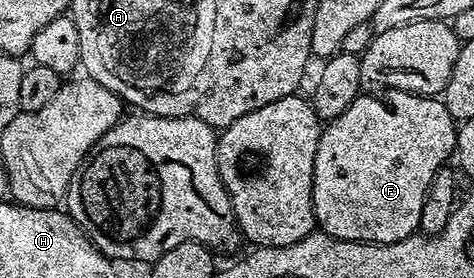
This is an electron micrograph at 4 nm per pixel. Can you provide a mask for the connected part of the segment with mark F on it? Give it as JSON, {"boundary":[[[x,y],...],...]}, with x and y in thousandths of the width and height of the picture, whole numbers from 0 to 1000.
{"boundary":[[[854,324],[825,327],[827,396],[802,353],[774,353],[762,345],[722,403],[722,417],[698,428],[677,464],[671,504],[671,547],[662,561],[662,633],[658,637],[658,759],[667,781],[665,809],[677,831],[713,863],[732,871],[795,871],[812,885],[831,878],[840,863],[857,863],[865,845],[886,827],[890,791],[890,734],[899,734],[899,691],[916,647],[916,633],[937,594],[960,558],[962,547],[962,457],[966,450],[960,424],[949,417],[949,403],[937,385],[935,363],[926,349],[899,338],[867,338]]]}

